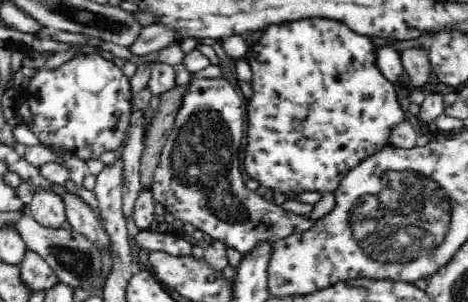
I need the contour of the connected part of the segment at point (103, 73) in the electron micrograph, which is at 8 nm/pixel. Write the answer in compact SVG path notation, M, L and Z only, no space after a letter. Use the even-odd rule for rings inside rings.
M79 53L57 70L39 70L27 88L18 90L17 100L28 101L34 114L29 129L39 137L40 144L49 149L63 147L86 161L89 158L98 159L103 152L119 151L122 148L129 128L129 117L135 107L132 96L130 78L125 76L116 60L107 55Z

